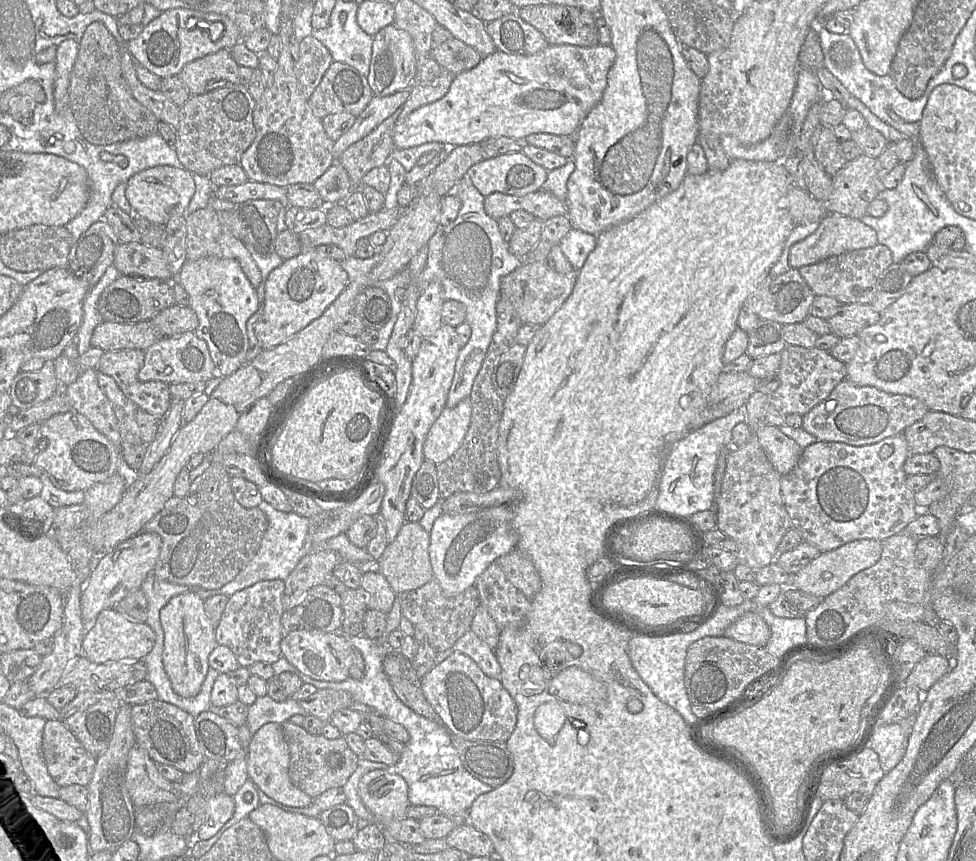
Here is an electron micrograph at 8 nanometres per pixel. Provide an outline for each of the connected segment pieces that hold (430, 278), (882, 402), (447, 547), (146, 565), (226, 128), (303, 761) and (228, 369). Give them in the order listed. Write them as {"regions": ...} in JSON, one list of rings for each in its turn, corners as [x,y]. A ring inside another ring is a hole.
{"regions":[[[[467,175],[449,194],[455,195],[461,202],[458,216],[449,225],[440,226],[429,239],[427,262],[416,278],[416,286],[421,294],[429,283],[439,282],[444,300],[458,301],[466,308],[465,322],[471,328],[471,337],[461,348],[456,361],[446,401],[446,408],[451,409],[470,396],[473,382],[496,330],[496,305],[501,296],[501,279],[518,268],[525,258],[519,258],[510,252],[508,242],[503,239],[497,221],[485,212],[485,197],[476,189]]],[[[845,378],[827,398],[802,416],[802,428],[819,441],[863,446],[903,433],[928,411],[929,408],[915,397],[887,393],[873,386],[856,385]]],[[[510,505],[485,508],[480,511],[447,515],[441,514],[434,522],[430,533],[429,557],[433,577],[446,594],[458,594],[474,585],[477,577],[500,556],[517,547],[517,534],[512,528],[513,509]]],[[[153,532],[138,533],[118,544],[112,551],[96,556],[96,566],[81,594],[82,619],[85,633],[93,626],[98,614],[110,609],[130,592],[140,589],[149,573],[154,571],[161,550],[161,538]]],[[[218,83],[219,87],[201,95],[191,95],[180,107],[179,127],[174,145],[183,168],[208,176],[213,170],[240,163],[243,153],[255,139],[253,112],[256,101],[248,86]]],[[[289,720],[282,724],[282,730],[289,749],[290,780],[310,798],[314,799],[330,788],[343,787],[355,771],[359,757],[350,749],[344,736],[327,739],[321,734],[311,735]]],[[[218,257],[186,260],[177,274],[176,282],[183,286],[189,295],[189,307],[198,318],[195,334],[207,343],[216,372],[222,377],[229,376],[245,363],[248,348],[246,323],[258,310],[259,305],[256,288],[251,285],[237,261]]]]}

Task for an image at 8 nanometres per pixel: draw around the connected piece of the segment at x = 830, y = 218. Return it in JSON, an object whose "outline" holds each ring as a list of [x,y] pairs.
{"outline":[[[827,213],[819,223],[817,229],[805,239],[794,243],[789,251],[789,265],[800,268],[822,261],[828,257],[850,252],[857,249],[874,247],[878,244],[874,229],[861,220],[841,214]]]}

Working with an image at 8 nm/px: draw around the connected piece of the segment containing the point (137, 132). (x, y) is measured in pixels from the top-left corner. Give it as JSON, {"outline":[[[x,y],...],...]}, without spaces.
{"outline":[[[92,22],[83,34],[68,93],[75,122],[91,144],[107,145],[158,133],[160,120],[132,95],[121,66],[121,45],[102,22]]]}

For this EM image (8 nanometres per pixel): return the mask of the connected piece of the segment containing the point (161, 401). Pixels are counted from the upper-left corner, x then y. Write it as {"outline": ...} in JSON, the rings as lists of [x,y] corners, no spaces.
{"outline":[[[138,349],[108,351],[100,358],[96,371],[111,376],[125,397],[142,410],[156,418],[163,418],[171,405],[169,384],[138,379],[144,358],[145,351]]]}

